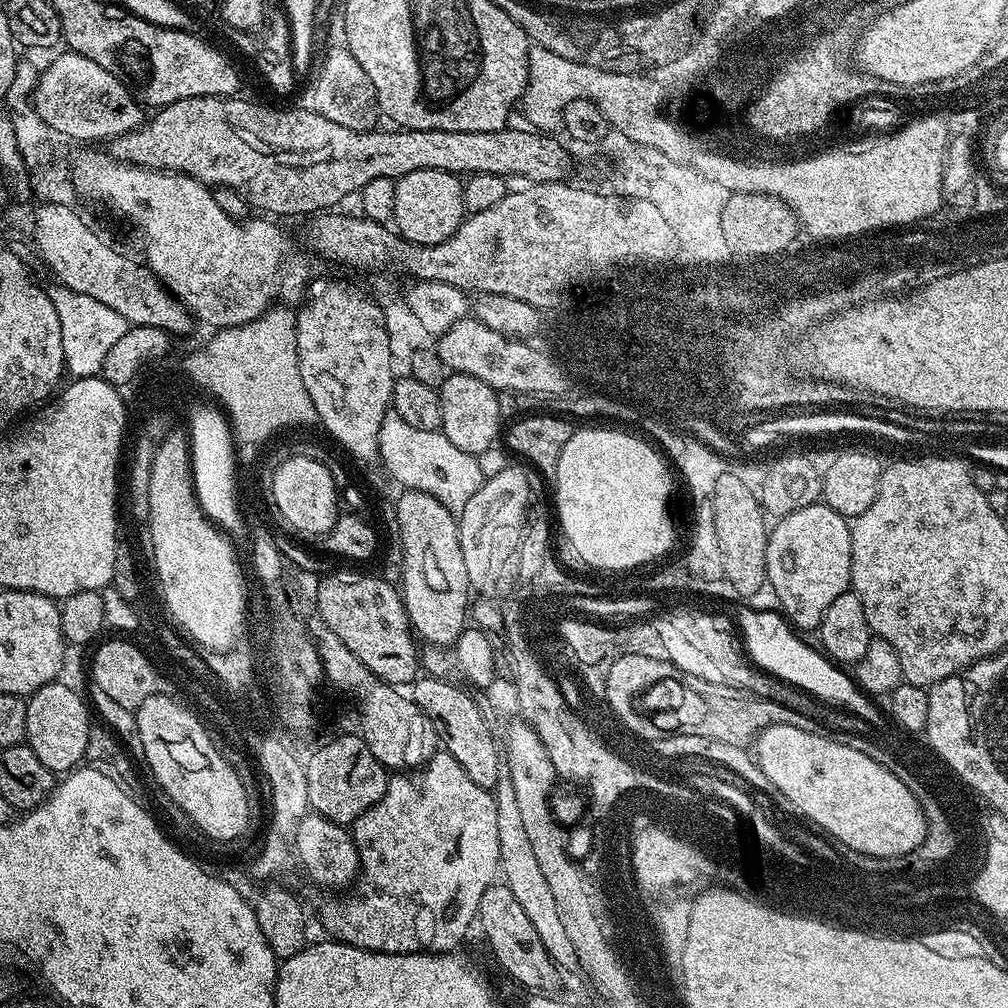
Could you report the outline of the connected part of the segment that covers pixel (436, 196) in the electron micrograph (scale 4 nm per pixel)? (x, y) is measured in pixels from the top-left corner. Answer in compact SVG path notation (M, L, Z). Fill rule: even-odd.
M410 170L395 181L394 214L391 223L405 240L415 244L441 244L466 219L464 180L446 170Z

